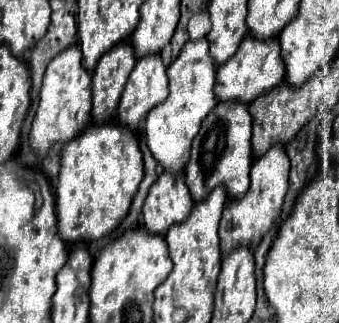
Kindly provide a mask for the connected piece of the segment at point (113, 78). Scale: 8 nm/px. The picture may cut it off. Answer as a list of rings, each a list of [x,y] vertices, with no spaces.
[[[129,41],[119,43],[117,47],[113,47],[111,51],[107,51],[101,61],[97,63],[95,71],[93,71],[93,121],[95,123],[115,123],[115,111],[117,111],[117,103],[119,97],[125,89],[125,83],[129,79],[129,71],[133,71],[135,67],[135,55],[133,55],[133,47]]]

